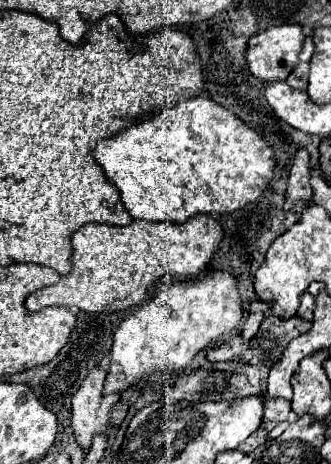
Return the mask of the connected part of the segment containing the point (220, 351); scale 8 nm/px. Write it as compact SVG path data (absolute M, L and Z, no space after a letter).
M224 343L224 345L220 345L220 347L212 347L212 349L208 349L208 357L212 359L212 361L226 361L226 359L230 359L234 355L234 351Z

